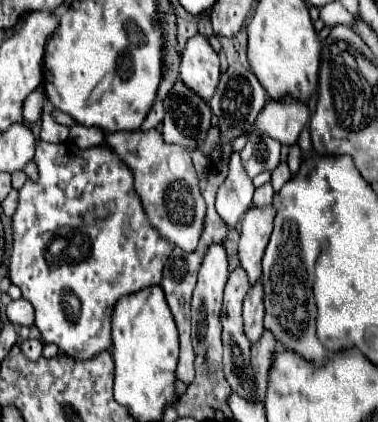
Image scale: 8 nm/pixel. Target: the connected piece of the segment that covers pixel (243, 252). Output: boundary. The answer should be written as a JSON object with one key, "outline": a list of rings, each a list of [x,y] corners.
{"outline":[[[251,206],[241,222],[239,260],[245,272],[249,274],[251,286],[261,278],[261,258],[273,230],[273,218],[275,218],[273,206],[263,206],[263,208]]]}

